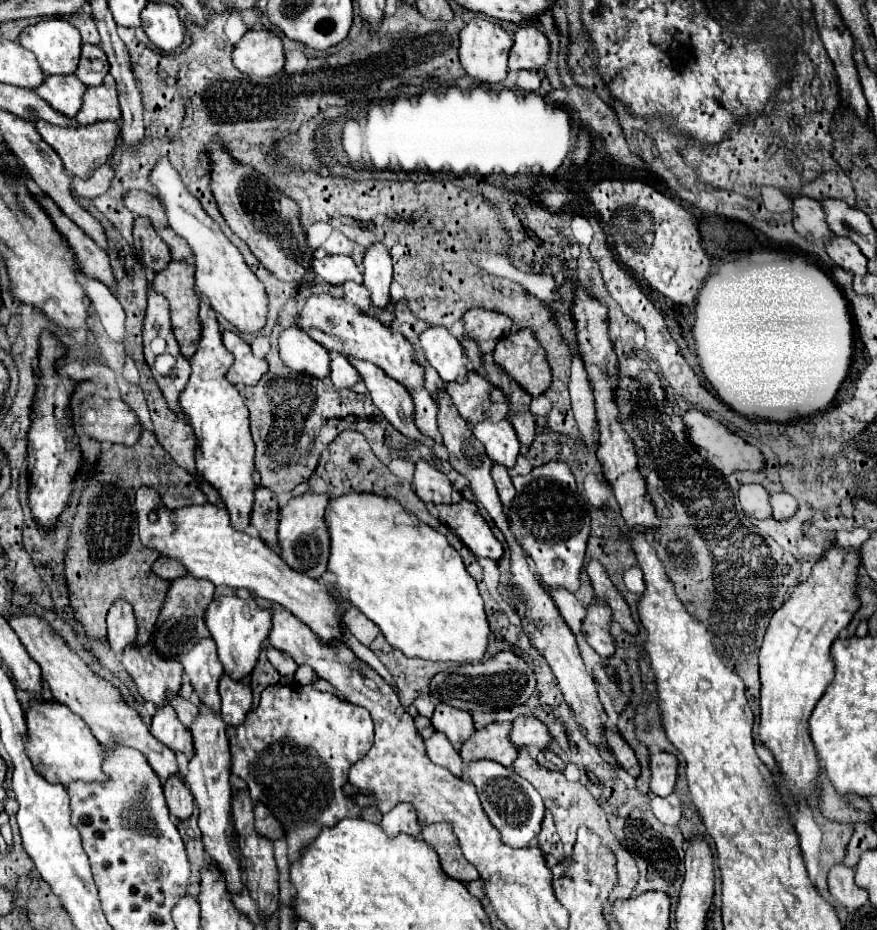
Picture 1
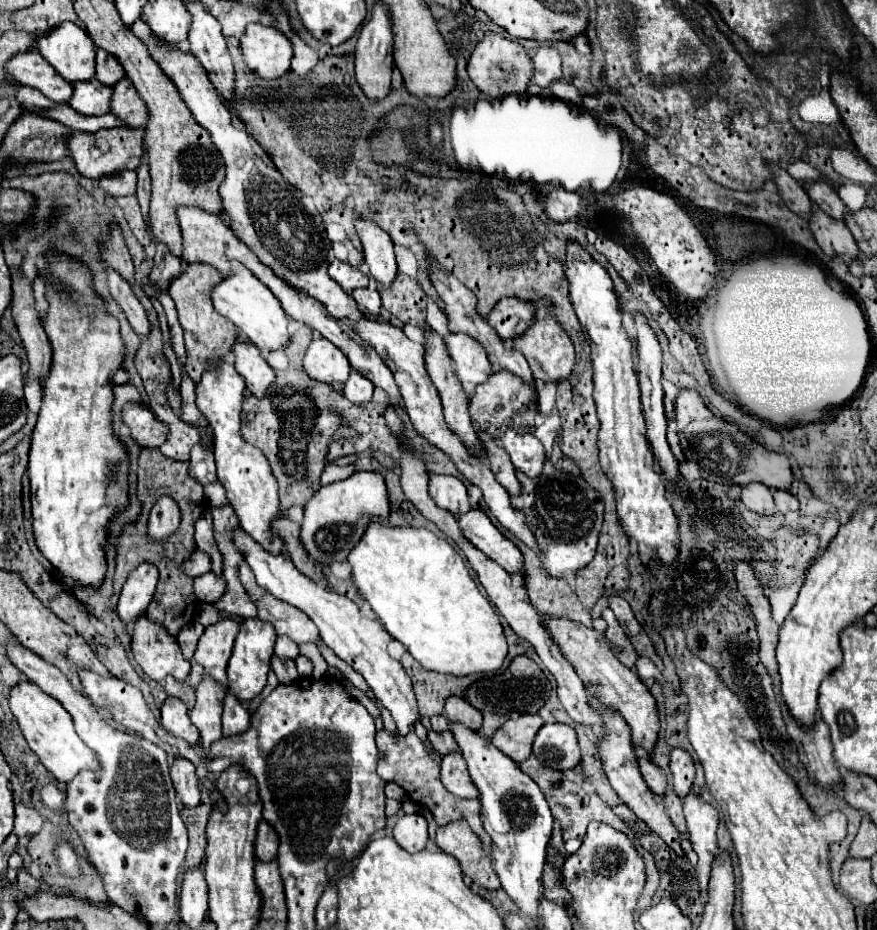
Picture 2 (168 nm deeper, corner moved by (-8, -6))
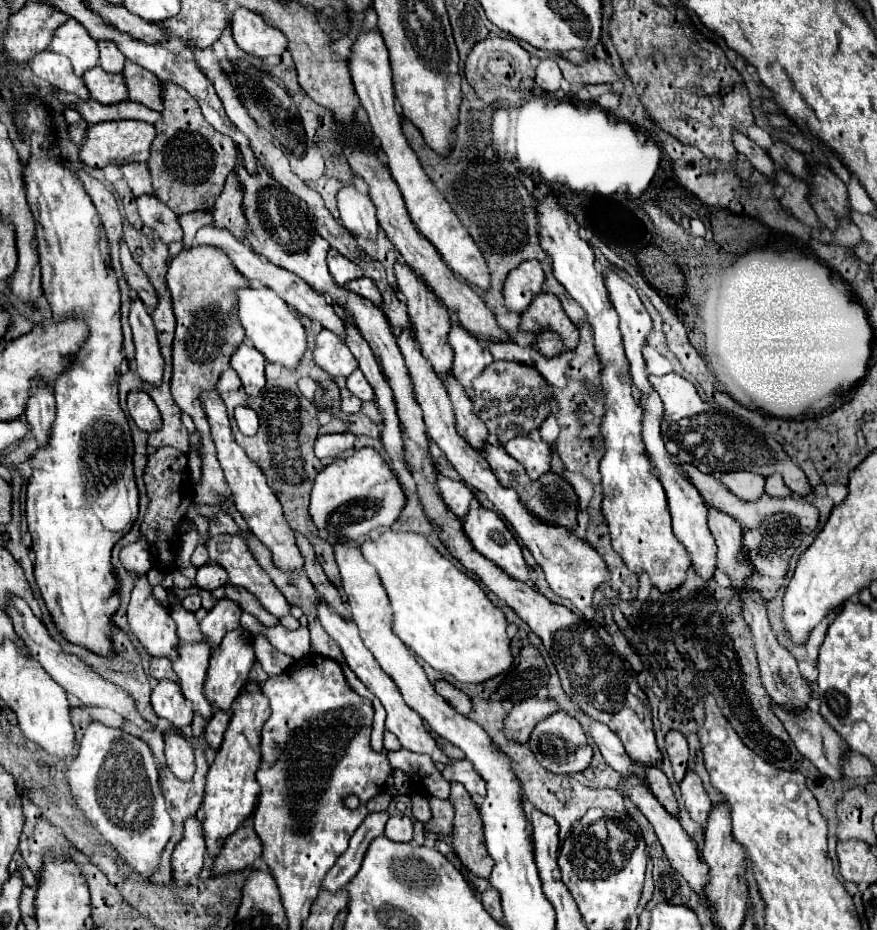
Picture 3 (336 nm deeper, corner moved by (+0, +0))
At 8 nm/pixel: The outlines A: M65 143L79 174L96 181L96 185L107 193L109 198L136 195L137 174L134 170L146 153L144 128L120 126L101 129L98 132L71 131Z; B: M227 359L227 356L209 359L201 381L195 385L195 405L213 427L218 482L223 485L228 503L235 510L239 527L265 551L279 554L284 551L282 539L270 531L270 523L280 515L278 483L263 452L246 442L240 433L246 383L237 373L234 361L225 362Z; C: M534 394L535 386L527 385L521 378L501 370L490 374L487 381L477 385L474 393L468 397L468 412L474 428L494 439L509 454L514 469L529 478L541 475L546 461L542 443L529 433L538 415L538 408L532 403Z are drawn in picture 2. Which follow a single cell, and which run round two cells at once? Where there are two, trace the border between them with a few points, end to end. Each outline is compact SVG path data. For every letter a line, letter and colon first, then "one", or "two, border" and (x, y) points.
A: two, border (133, 171), (127, 168), (120, 169), (95, 180)
B: one
C: two, border (528, 433), (507, 428), (499, 436), (493, 438)

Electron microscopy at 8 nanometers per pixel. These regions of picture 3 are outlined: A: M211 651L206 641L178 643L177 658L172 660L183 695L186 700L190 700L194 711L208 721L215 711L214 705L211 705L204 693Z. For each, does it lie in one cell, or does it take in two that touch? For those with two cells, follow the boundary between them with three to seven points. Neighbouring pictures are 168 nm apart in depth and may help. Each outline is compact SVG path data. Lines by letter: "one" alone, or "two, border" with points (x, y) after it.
A: one

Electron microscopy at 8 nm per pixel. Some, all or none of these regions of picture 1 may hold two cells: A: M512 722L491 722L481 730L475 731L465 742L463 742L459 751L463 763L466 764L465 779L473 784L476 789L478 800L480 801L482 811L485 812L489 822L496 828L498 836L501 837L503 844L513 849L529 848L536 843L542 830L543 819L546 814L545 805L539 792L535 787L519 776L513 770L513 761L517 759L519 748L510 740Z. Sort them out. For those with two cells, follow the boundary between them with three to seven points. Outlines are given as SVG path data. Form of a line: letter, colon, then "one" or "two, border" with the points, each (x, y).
A: two, border (466, 764), (472, 759), (486, 758), (494, 759), (503, 765), (511, 767)

